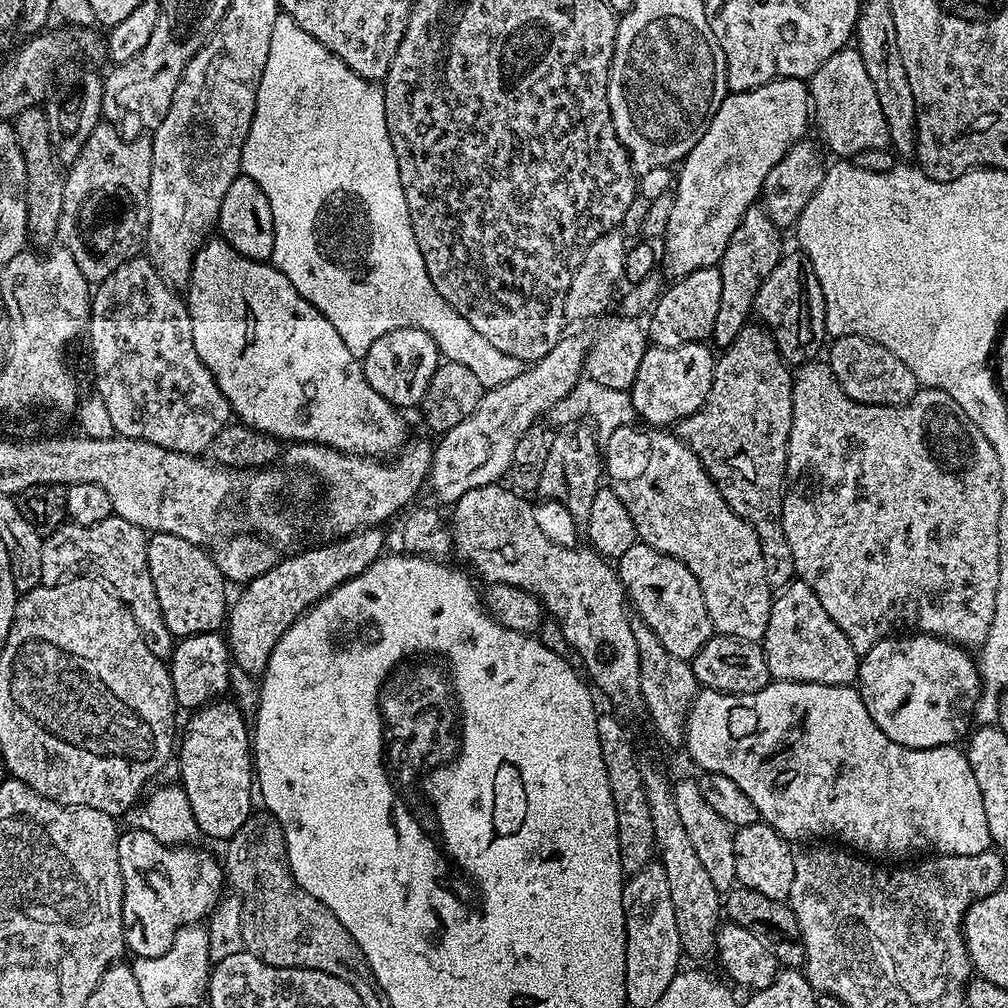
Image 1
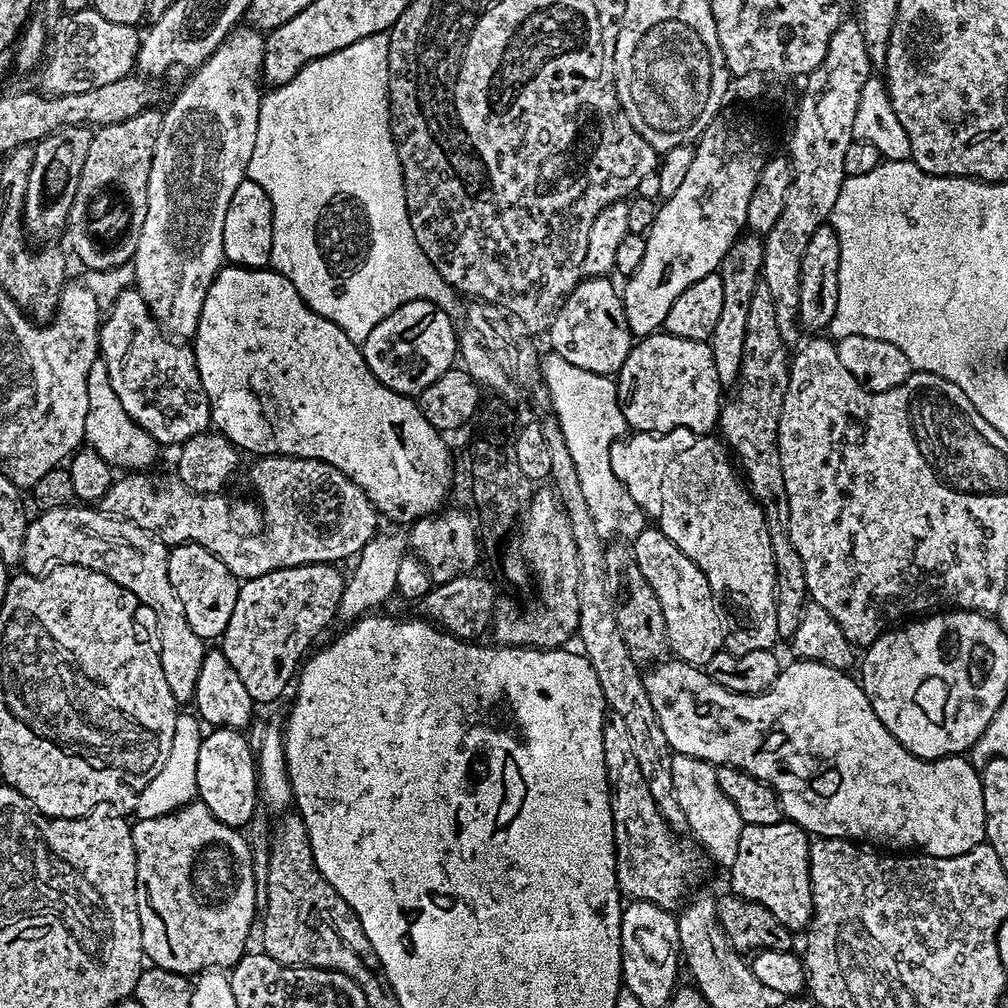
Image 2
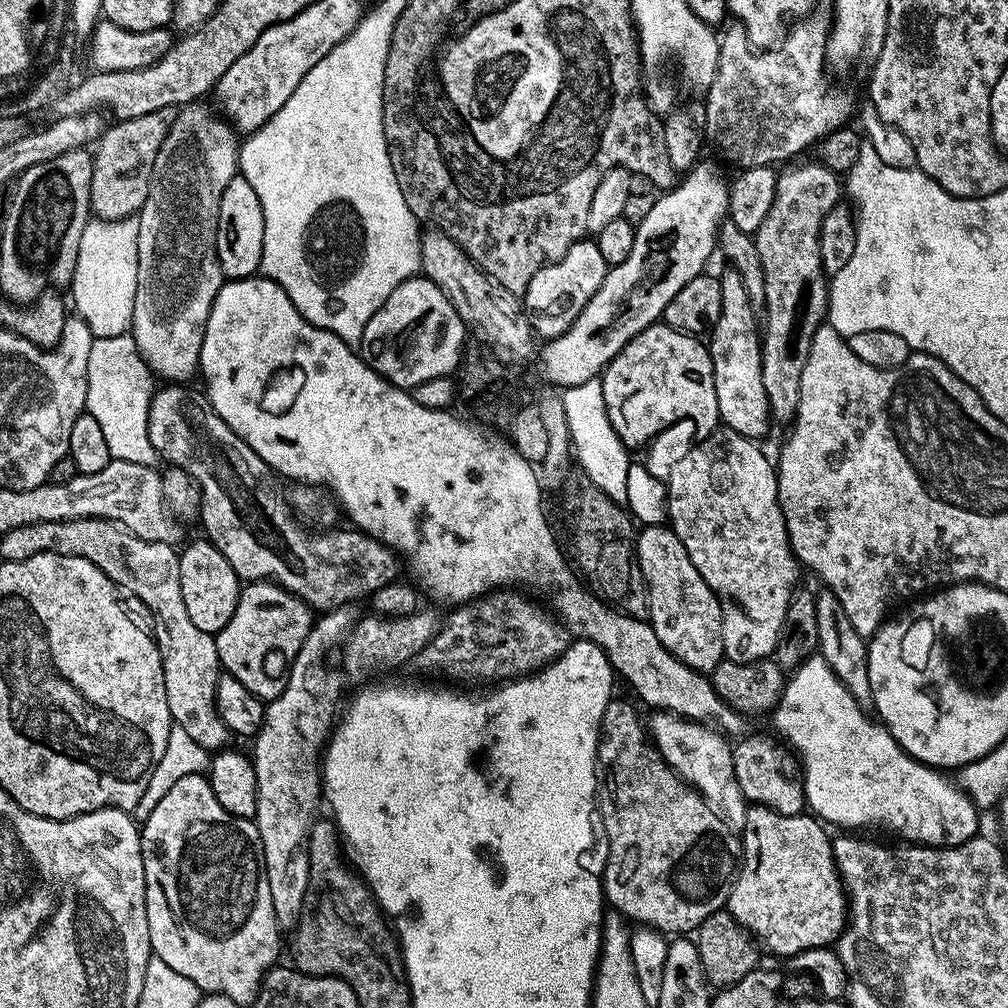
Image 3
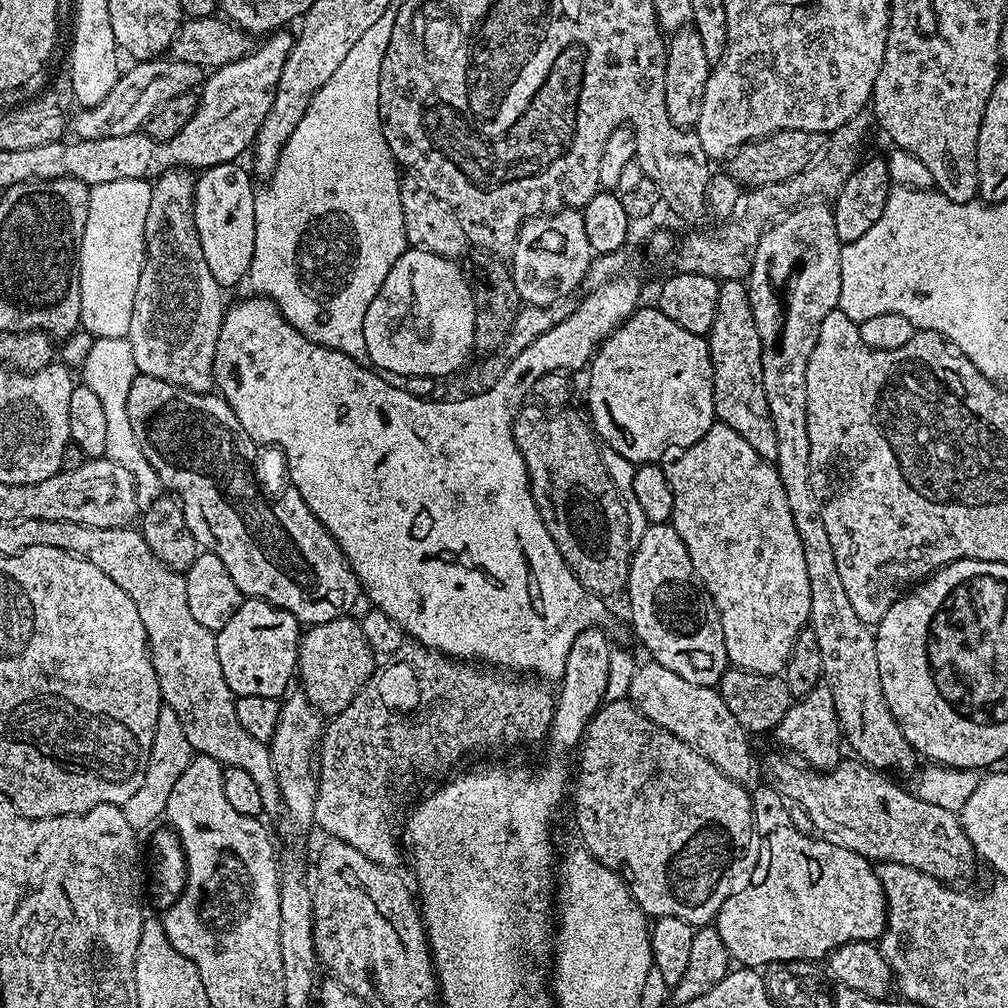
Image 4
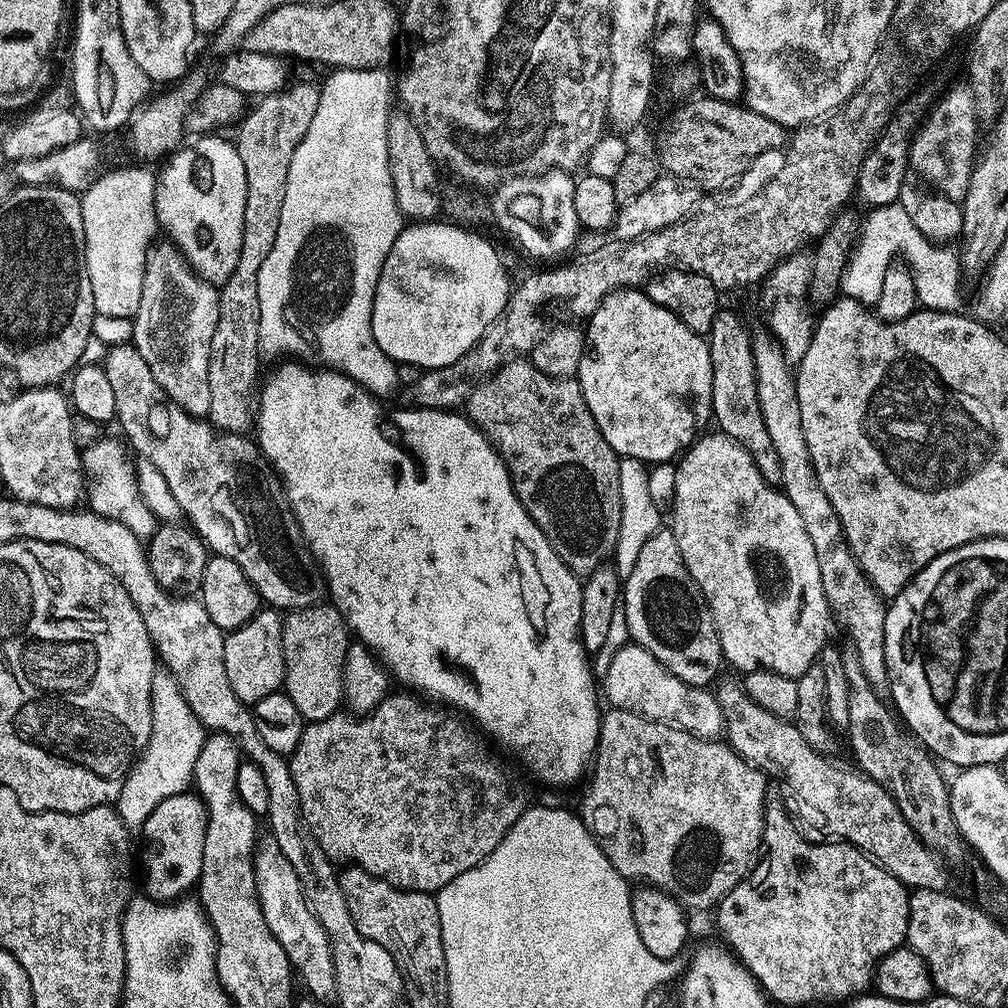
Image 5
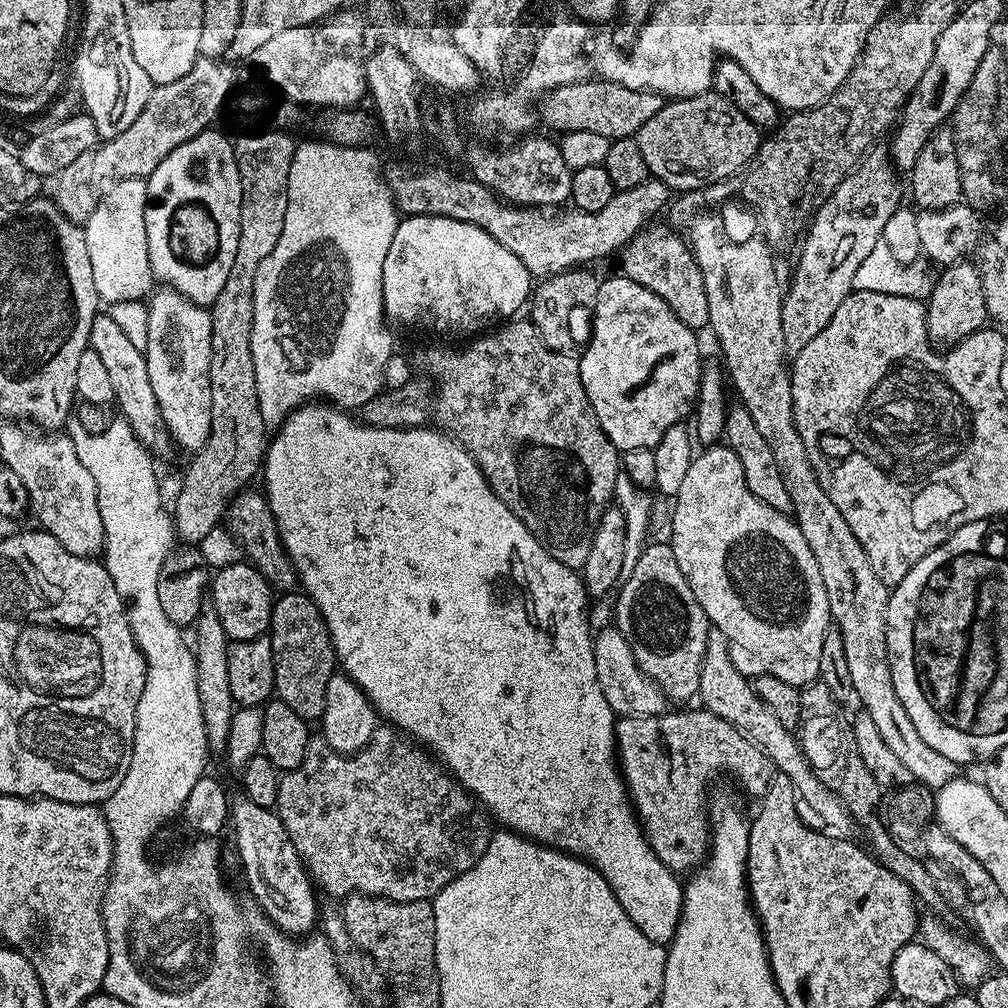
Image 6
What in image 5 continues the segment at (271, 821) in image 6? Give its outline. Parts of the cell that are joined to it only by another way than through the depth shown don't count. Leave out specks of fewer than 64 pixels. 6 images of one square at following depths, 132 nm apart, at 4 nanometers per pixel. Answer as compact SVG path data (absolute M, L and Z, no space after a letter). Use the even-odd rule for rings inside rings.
M271 838L259 845L256 853L256 896L260 899L260 909L266 918L266 926L270 926L270 934L278 938L282 950L286 950L286 958L292 964L293 973L308 987L307 995L321 1005L336 1000L336 974L332 947L328 941L326 930L314 918L304 900L302 886L290 862L286 862Z

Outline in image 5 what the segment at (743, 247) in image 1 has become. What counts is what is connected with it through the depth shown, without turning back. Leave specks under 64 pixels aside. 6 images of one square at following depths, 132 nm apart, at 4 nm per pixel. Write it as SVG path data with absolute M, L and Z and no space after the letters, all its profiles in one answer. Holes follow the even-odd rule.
M728 306L721 307L706 339L712 367L712 415L715 427L734 438L734 442L738 442L738 446L742 446L742 450L754 458L754 466L758 466L762 478L766 478L768 484L779 486L782 482L782 462L778 462L774 441L766 430L766 418L762 418L762 406L758 404L757 349L752 348L752 336L743 318L731 312Z

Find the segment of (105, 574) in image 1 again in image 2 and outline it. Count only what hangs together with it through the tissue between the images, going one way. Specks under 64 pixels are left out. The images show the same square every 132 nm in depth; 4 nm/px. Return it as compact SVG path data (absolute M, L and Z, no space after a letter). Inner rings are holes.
M69 506L46 510L29 519L22 546L22 568L27 575L43 576L55 565L77 564L98 570L106 574L106 578L118 582L118 586L130 590L130 594L134 594L143 607L145 604L156 615L162 674L166 674L166 683L177 705L184 706L187 700L189 703L196 695L206 642L198 638L194 630L190 630L186 610L182 610L182 602L178 602L174 586L170 586L169 551L169 545L163 544L157 536L150 535L134 522L110 516L92 506Z

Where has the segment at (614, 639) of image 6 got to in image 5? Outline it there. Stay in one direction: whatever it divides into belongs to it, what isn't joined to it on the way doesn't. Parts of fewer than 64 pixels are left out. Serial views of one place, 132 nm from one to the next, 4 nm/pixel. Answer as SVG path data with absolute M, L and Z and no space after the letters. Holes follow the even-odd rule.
M628 642L625 648L620 648L612 656L612 661L608 664L608 677L604 680L604 690L602 692L608 695L609 705L612 708L621 708L627 712L633 712L645 718L657 720L660 724L671 724L674 728L680 728L683 732L691 732L693 736L701 736L703 740L716 740L717 737L725 731L725 721L723 710L720 708L720 703L716 701L715 695L708 688L695 688L693 684L682 682L682 678L678 678L674 674L670 674L670 670L666 670L666 666L662 666L662 662L658 662L658 658L654 658L654 654L650 654L650 650L646 650L643 646L635 642Z

